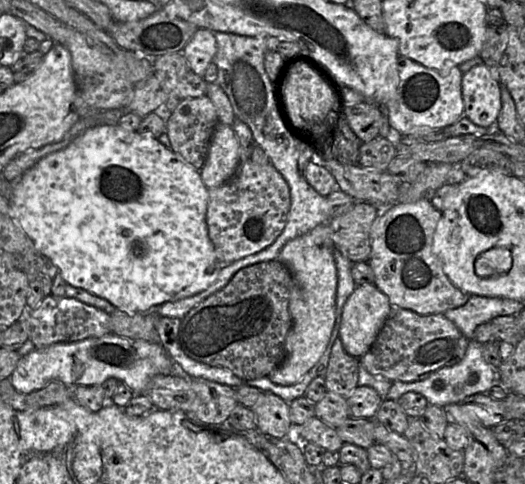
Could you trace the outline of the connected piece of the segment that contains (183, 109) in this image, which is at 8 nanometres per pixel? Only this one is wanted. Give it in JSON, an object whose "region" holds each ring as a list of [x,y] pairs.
{"region":[[[204,95],[181,99],[166,122],[155,112],[148,113],[142,118],[136,132],[150,134],[155,138],[166,132],[170,142],[170,149],[192,168],[199,171],[206,160],[209,145],[218,123],[216,108],[208,96]]]}

